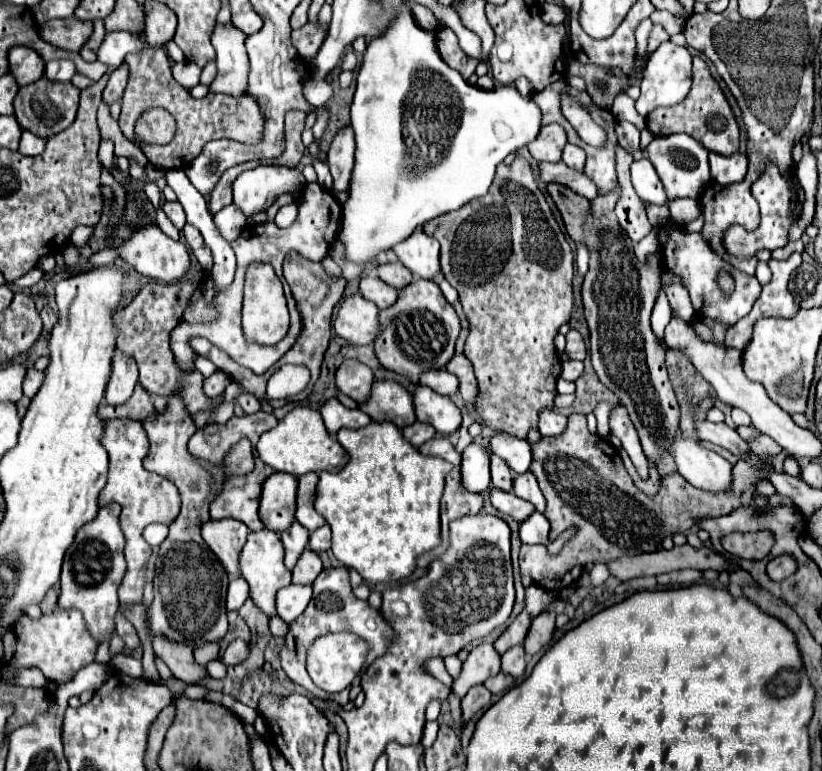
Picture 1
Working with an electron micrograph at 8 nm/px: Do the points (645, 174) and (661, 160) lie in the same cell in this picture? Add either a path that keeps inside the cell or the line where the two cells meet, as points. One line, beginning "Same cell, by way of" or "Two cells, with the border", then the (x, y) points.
Two cells, with the border (645, 157), (652, 163), (664, 185), (668, 204)

